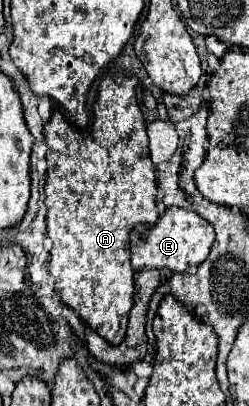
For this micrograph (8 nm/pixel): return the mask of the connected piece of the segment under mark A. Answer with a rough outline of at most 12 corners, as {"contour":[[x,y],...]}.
{"contour":[[137,78],[45,124],[55,294],[117,346],[157,224]]}

